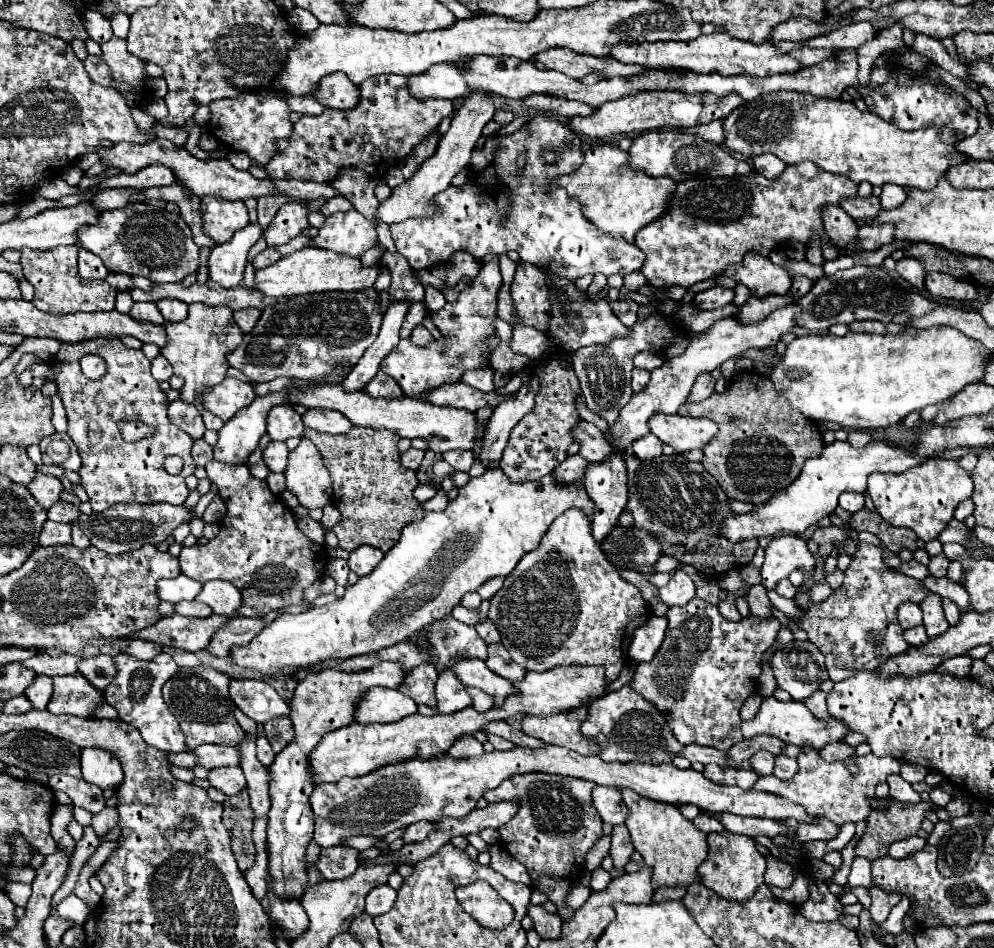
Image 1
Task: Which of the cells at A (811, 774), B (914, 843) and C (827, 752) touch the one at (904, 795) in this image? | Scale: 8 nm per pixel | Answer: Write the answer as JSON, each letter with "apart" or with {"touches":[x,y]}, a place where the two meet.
{"A":{"touches":[890,775]},"B":"apart","C":"apart"}

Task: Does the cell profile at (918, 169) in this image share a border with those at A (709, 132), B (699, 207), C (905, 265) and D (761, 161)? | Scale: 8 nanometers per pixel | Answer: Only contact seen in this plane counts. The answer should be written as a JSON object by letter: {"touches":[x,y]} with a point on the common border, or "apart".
{"A":{"touches":[724,131]},"B":{"touches":[825,170]},"C":"apart","D":{"touches":[770,153]}}

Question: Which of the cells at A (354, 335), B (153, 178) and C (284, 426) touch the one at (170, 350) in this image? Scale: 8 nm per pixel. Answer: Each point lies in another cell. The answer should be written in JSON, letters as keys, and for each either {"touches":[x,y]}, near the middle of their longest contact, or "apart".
{"A":{"touches":[233,351]},"B":"apart","C":"apart"}

